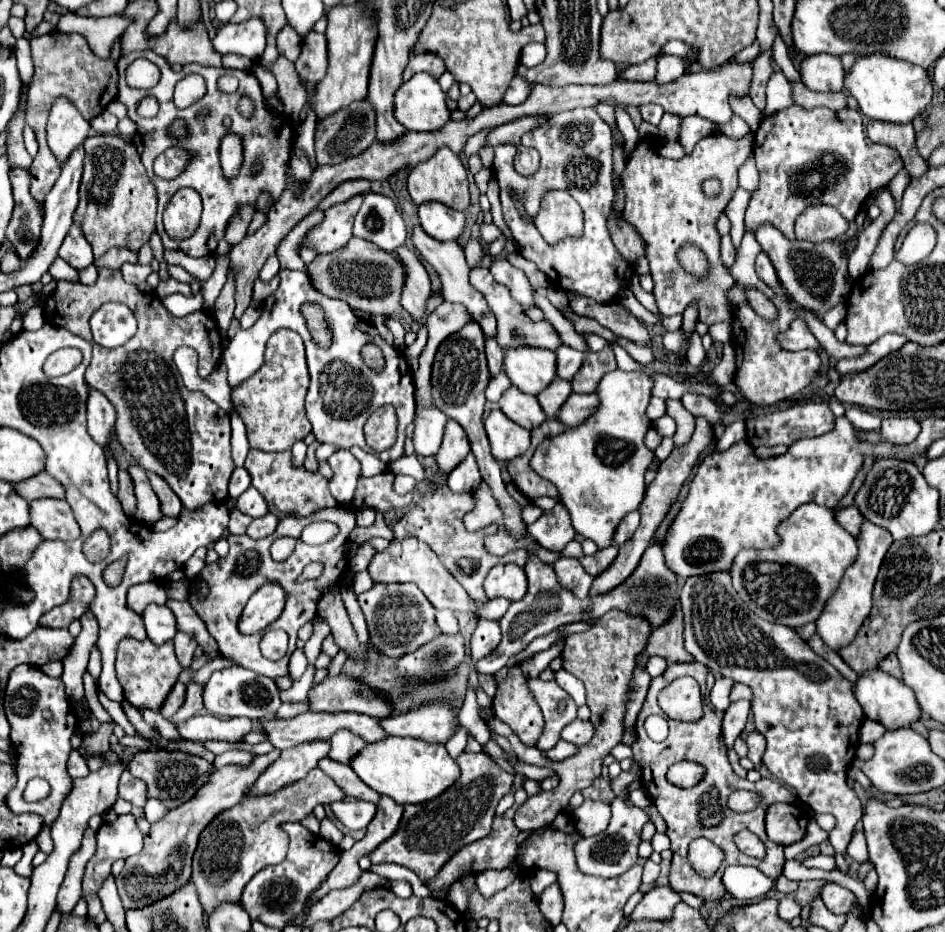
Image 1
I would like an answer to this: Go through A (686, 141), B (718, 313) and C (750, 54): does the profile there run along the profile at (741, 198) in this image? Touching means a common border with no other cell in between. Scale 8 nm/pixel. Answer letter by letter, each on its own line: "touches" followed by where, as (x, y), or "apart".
A: apart
B: touches (730, 200)
C: apart

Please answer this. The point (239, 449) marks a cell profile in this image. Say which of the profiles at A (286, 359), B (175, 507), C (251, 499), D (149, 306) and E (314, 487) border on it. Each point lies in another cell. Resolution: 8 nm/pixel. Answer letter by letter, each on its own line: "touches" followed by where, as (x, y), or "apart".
A: touches (244, 427)
B: apart
C: apart
D: touches (230, 441)
E: touches (245, 457)

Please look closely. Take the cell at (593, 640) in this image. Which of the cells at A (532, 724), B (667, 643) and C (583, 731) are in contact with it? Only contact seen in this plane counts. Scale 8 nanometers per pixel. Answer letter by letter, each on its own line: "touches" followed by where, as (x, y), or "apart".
A: touches (513, 731)
B: touches (640, 652)
C: touches (592, 735)

